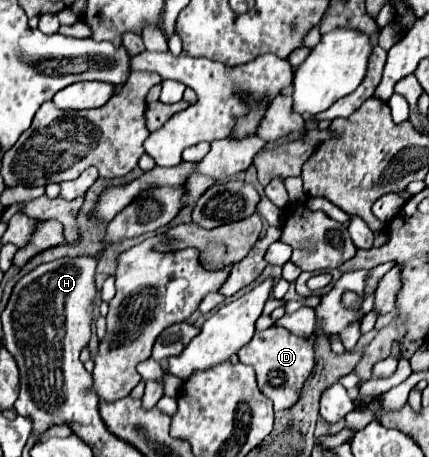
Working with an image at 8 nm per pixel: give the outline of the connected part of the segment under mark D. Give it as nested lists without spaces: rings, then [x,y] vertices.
[[[273,326],[269,330],[257,332],[253,340],[237,352],[237,356],[239,362],[255,368],[257,386],[273,402],[275,410],[287,410],[297,404],[301,396],[301,388],[315,366],[315,350],[307,342],[307,338],[299,338],[281,326]]]

